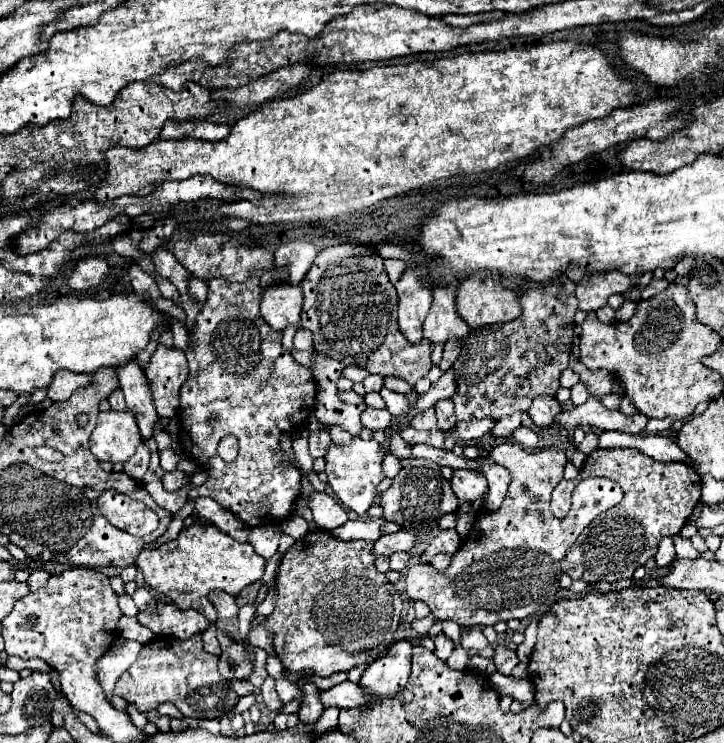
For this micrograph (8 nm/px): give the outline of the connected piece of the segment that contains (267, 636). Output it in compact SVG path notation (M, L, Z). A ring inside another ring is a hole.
M263 624L258 625L249 633L249 643L252 646L260 646L260 648L264 648L264 650L272 650L272 638L274 638L274 634L265 628Z

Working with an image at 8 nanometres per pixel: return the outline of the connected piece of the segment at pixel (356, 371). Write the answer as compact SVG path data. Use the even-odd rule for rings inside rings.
M348 366L342 370L342 376L352 380L352 382L362 382L366 376L368 376L368 370L364 368L358 368L358 366Z

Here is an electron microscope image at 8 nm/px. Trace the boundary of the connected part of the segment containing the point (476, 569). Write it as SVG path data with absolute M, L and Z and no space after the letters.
M498 444L490 454L488 460L504 466L512 474L512 482L508 486L506 498L498 510L486 512L480 510L474 514L472 526L462 540L460 550L454 554L452 564L444 574L434 572L430 564L414 564L404 570L406 582L406 596L410 600L424 600L438 620L454 620L460 626L494 626L496 622L506 622L510 618L528 618L540 606L550 606L560 590L560 576L562 568L560 562L564 554L580 536L580 532L602 512L616 506L622 500L620 486L608 478L586 478L574 490L574 500L570 514L566 518L556 518L550 510L550 494L562 478L566 466L566 454L558 448L542 448L536 452L528 452L518 444Z

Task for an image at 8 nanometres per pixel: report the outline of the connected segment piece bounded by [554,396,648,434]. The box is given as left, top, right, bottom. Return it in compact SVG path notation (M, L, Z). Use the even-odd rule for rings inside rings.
M588 398L582 406L576 406L572 410L562 410L554 416L554 424L566 428L568 432L574 432L578 426L596 426L598 430L620 430L628 434L640 434L646 426L646 416L636 412L634 416L624 416L620 410L608 410L598 402L596 398Z

